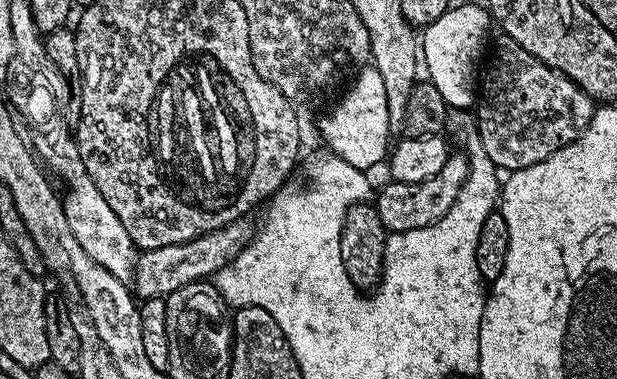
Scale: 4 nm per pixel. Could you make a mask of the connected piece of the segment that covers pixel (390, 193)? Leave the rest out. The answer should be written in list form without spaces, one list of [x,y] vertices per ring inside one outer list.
[[[453,152],[444,163],[443,169],[423,183],[388,181],[389,184],[385,185],[379,196],[377,194],[375,198],[375,207],[386,231],[403,233],[434,224],[454,205],[468,173],[468,157],[464,153]]]

